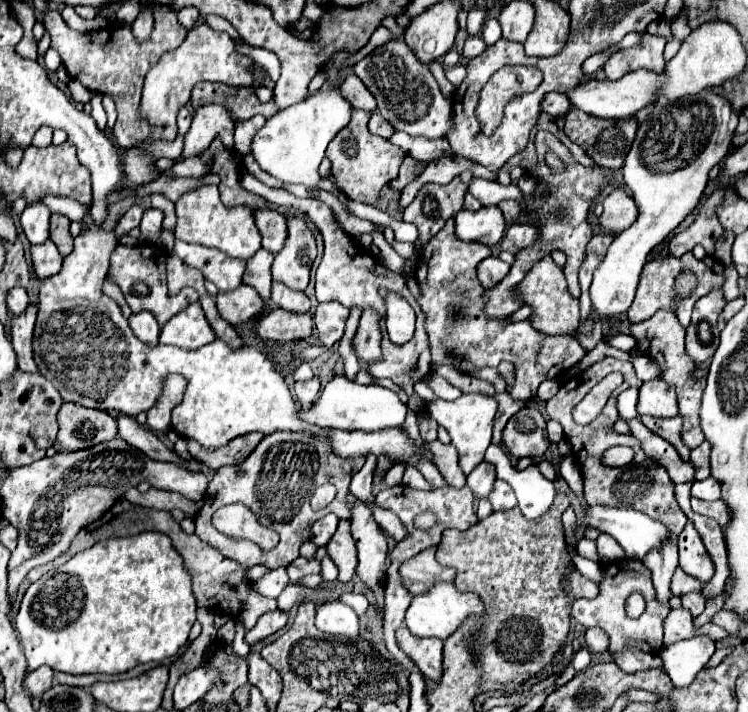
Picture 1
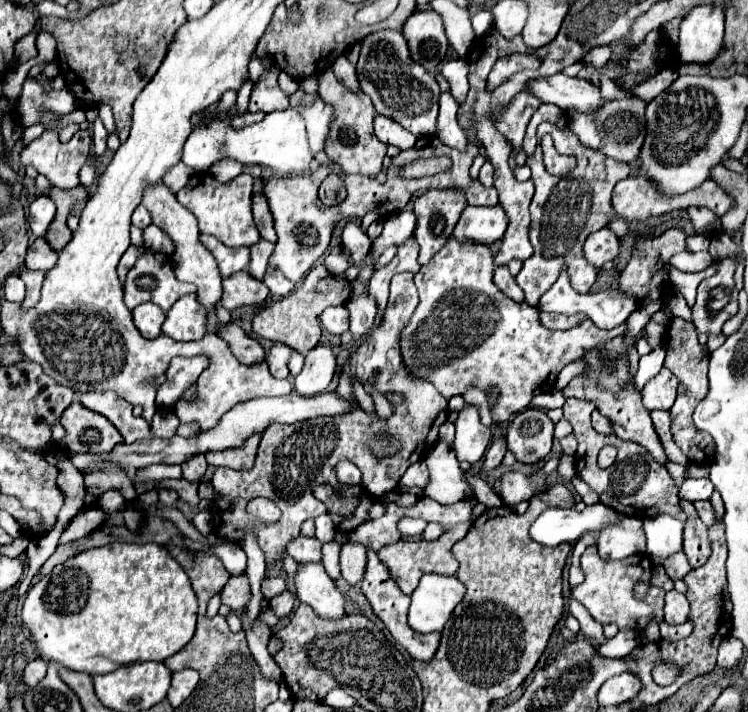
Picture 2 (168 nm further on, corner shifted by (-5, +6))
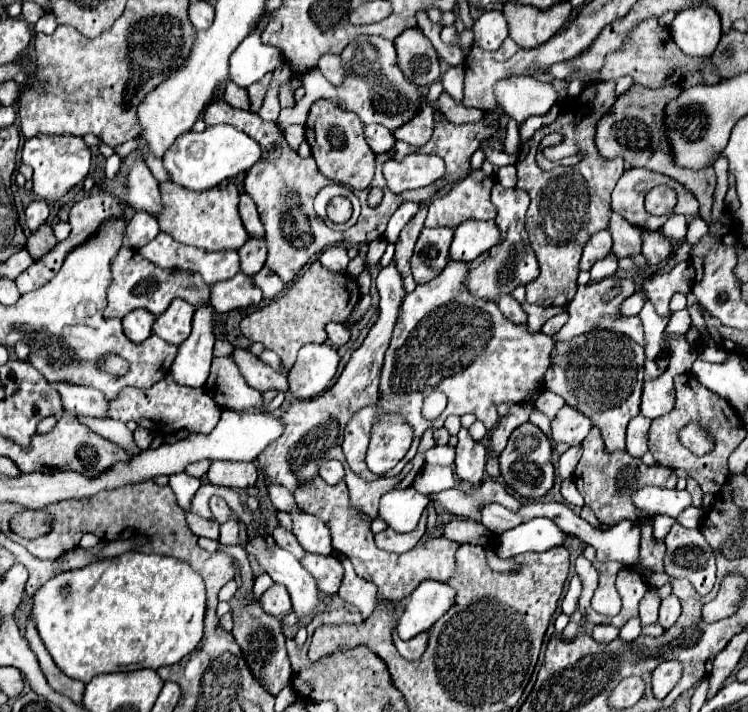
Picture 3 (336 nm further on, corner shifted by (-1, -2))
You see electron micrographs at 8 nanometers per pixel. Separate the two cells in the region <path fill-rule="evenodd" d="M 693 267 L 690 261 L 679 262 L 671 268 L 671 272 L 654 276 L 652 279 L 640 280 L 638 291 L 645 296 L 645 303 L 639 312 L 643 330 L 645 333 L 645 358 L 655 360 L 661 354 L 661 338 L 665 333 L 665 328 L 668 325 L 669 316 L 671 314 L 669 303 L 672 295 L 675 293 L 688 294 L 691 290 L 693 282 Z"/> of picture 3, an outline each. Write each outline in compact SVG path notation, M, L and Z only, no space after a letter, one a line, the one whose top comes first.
M690 261L679 262L671 268L671 272L654 276L652 279L640 280L639 286L646 290L658 316L669 318L670 299L675 293L688 294L693 282L693 267Z
M638 286L638 291L645 296L645 303L639 312L645 333L645 358L652 361L661 354L661 338L663 338L669 318L662 319L658 316L643 287Z

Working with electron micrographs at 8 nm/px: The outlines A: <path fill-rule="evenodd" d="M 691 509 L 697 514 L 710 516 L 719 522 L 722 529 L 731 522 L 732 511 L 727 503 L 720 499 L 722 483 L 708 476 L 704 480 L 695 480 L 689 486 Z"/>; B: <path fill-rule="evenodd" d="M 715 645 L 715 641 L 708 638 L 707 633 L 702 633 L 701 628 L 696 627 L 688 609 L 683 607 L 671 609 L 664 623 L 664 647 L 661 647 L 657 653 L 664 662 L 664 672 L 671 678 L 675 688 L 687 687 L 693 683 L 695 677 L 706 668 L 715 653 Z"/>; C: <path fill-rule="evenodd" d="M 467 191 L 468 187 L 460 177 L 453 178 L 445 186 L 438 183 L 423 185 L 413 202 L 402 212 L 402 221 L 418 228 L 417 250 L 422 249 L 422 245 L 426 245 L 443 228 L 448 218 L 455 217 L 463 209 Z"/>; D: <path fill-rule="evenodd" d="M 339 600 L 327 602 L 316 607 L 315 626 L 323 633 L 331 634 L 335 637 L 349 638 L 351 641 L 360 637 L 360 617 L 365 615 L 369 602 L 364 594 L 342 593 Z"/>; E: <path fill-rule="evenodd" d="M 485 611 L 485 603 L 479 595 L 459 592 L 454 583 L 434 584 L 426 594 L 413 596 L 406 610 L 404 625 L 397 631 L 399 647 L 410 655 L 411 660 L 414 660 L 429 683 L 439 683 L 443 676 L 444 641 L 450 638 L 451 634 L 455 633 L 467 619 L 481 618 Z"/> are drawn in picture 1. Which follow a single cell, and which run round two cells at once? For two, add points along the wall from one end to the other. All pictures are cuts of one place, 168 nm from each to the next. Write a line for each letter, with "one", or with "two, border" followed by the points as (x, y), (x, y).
A: two, border (690, 497), (699, 497), (705, 500), (719, 499)
B: two, border (702, 633), (683, 638), (664, 647)
C: one
D: two, border (339, 601), (348, 604), (359, 617)
E: two, border (405, 624), (418, 637), (438, 637), (443, 641)

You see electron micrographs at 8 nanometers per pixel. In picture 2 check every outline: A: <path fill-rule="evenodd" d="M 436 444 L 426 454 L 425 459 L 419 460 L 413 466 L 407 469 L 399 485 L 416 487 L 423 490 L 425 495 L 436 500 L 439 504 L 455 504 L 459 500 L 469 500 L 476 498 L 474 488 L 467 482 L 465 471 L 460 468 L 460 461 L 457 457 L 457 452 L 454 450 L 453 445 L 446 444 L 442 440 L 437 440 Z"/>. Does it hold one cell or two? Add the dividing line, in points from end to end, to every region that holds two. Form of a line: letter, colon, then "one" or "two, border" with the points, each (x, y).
A: two, border (425, 459), (429, 479), (423, 491)

